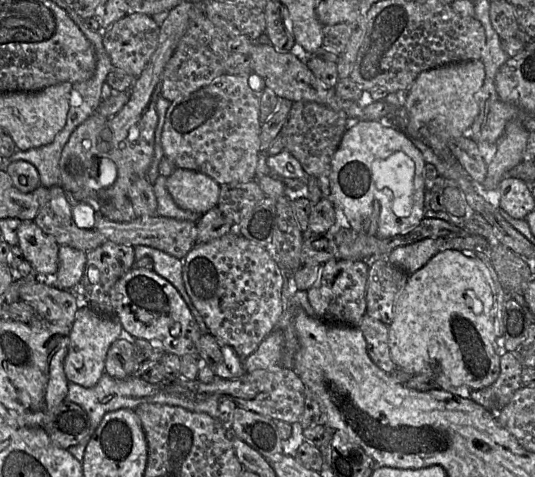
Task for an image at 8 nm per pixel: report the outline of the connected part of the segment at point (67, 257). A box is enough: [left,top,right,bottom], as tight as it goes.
[50,245,86,289]

